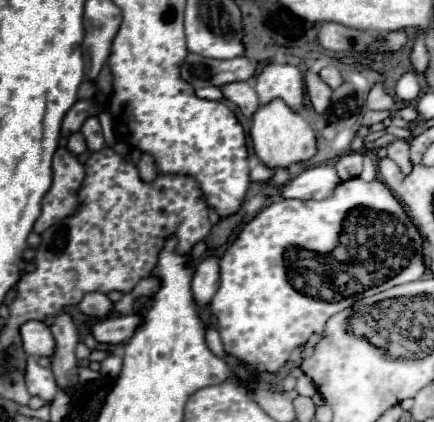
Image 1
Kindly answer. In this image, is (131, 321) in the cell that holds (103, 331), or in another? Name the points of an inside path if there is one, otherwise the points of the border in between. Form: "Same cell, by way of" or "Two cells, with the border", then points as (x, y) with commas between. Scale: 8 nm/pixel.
Same cell, by way of (103, 330)

